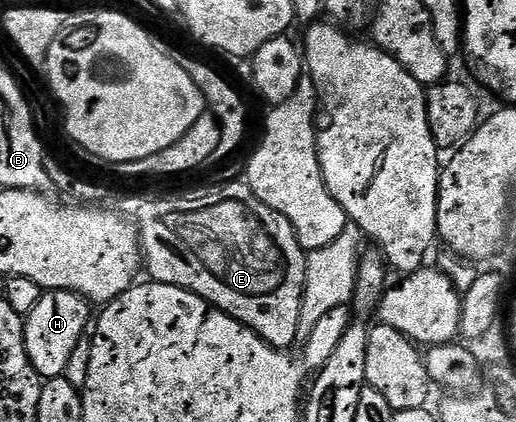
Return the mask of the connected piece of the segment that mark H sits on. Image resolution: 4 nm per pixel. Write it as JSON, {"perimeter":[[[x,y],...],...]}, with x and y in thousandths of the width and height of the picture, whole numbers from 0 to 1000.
{"perimeter":[[[87,687],[76,706],[76,725],[68,725],[68,735],[60,735],[60,744],[47,751],[52,848],[60,867],[68,867],[81,903],[126,889],[130,858],[138,858],[138,839],[145,839],[145,820],[153,820],[153,810],[167,803],[169,780],[176,768],[172,730],[176,732],[174,713],[163,711],[151,692]]]}

